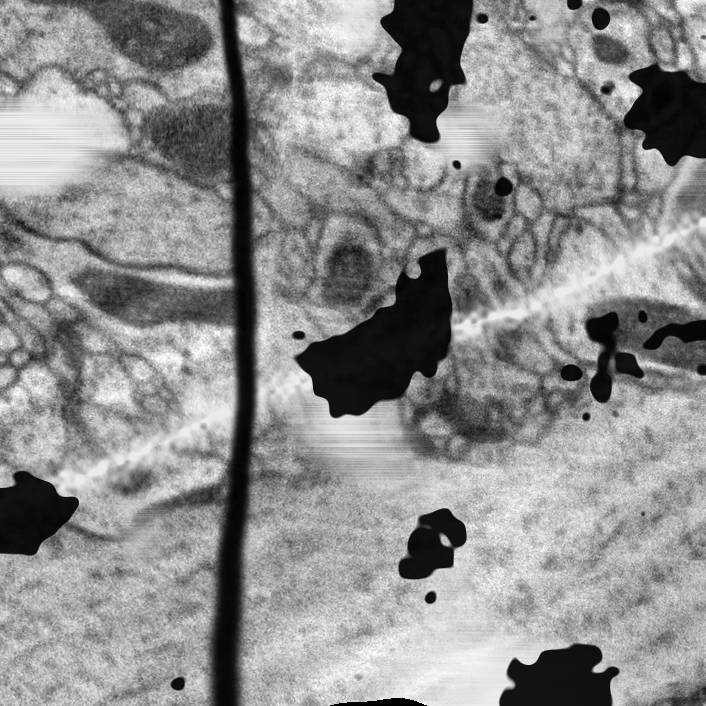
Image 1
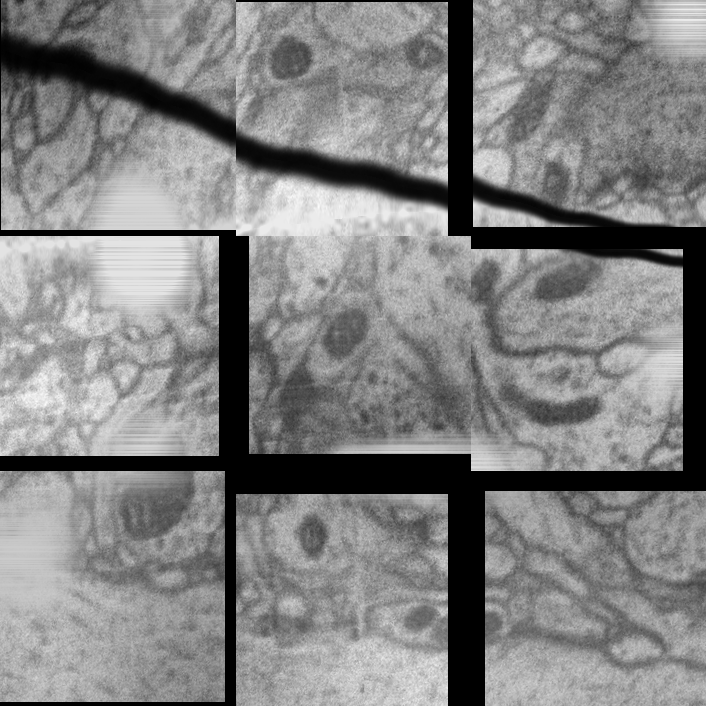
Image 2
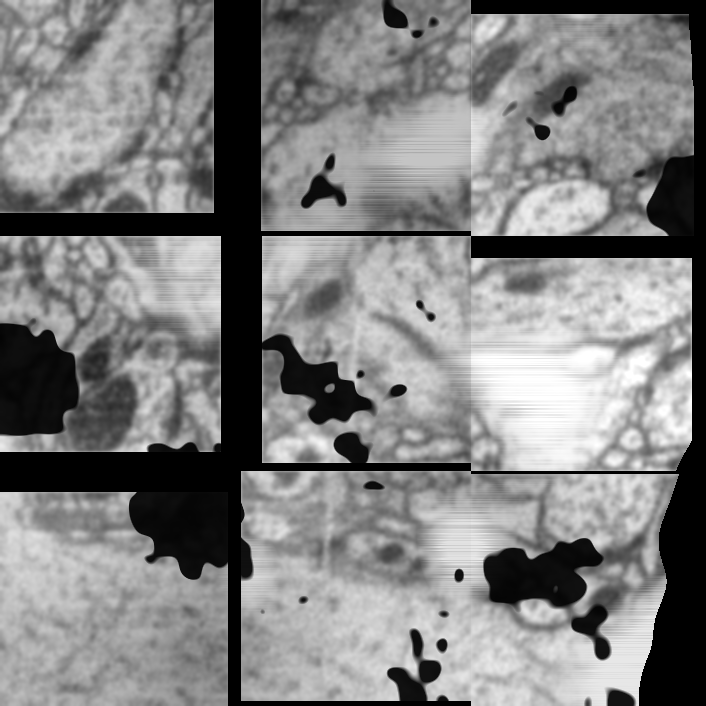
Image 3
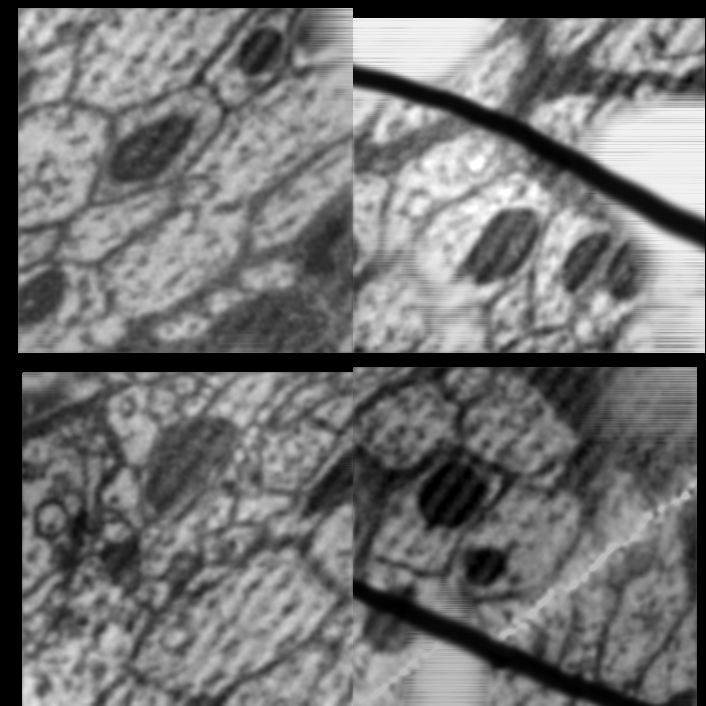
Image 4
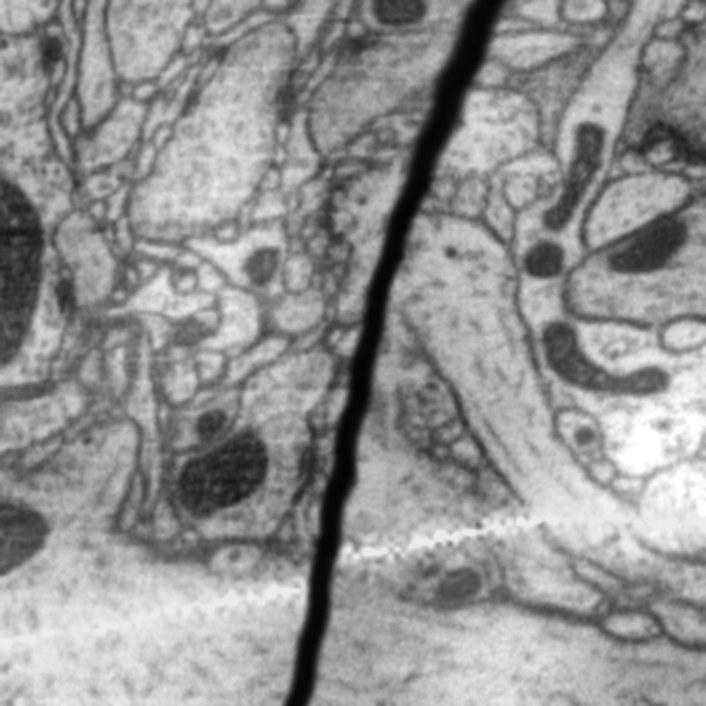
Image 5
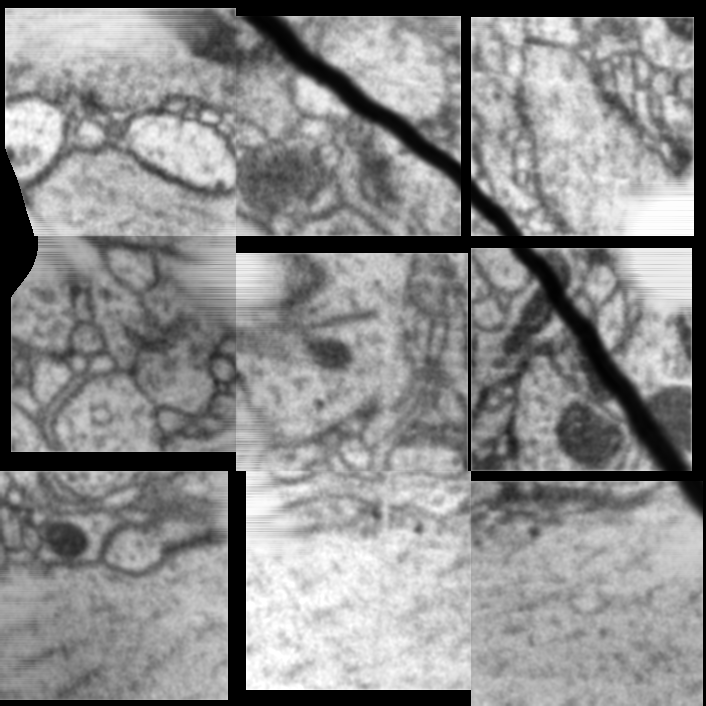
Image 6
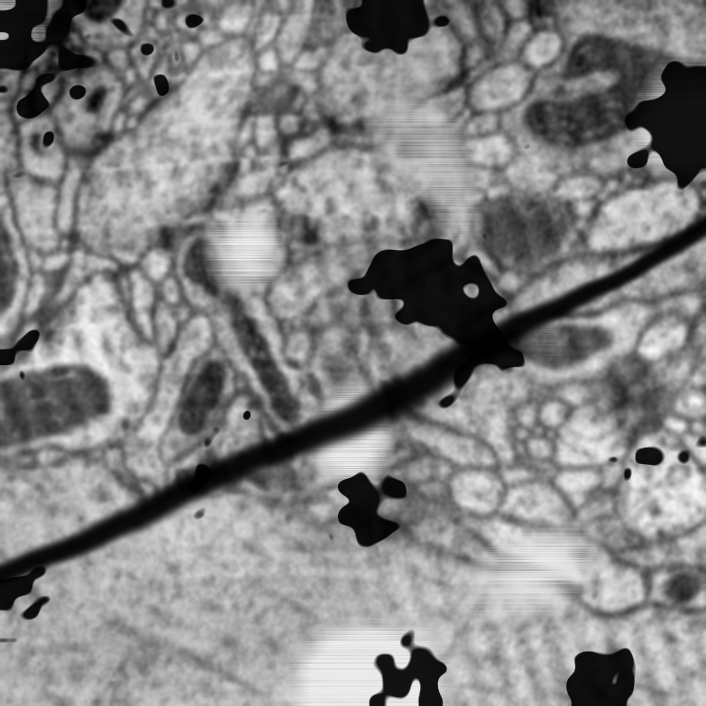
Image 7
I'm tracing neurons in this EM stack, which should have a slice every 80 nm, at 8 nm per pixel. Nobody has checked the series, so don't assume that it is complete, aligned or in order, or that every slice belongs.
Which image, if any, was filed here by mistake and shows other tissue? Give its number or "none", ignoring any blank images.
4

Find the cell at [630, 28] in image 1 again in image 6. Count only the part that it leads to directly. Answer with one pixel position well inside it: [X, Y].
[681, 116]

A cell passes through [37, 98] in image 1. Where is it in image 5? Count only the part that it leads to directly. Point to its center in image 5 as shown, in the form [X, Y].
[632, 203]

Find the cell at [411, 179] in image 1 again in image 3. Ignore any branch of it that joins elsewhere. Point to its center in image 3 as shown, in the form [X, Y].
[170, 200]

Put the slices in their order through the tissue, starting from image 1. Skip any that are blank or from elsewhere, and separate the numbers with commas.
1, 7, 6, 3, 2, 5

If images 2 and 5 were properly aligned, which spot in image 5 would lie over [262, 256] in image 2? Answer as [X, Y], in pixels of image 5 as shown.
[322, 268]

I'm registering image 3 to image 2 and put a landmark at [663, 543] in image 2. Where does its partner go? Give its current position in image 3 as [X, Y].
[581, 515]

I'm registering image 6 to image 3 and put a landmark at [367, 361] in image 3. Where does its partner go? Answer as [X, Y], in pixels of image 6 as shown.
[376, 363]

